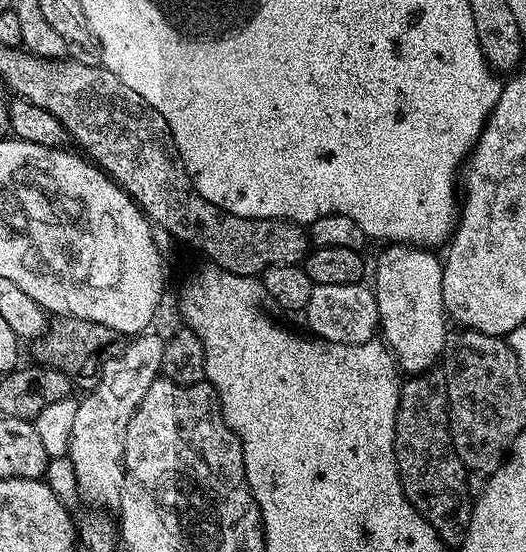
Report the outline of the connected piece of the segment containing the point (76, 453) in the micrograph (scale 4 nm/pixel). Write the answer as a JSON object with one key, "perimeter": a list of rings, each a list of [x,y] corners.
{"perimeter":[[[152,332],[134,335],[122,352],[101,372],[99,382],[78,399],[77,416],[73,420],[73,436],[69,436],[67,457],[77,476],[77,488],[82,501],[91,508],[115,508],[123,487],[123,453],[125,432],[137,404],[160,377],[163,368],[165,342]]]}

